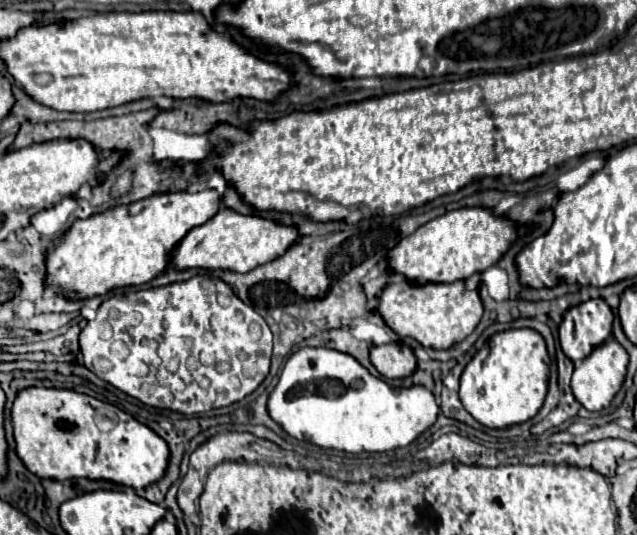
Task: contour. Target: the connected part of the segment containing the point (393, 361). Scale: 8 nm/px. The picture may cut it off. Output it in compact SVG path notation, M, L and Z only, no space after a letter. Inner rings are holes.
M387 343L379 347L371 347L369 355L371 355L371 363L375 365L375 369L389 379L407 377L415 371L415 365L417 365L417 359L411 347L407 345Z

